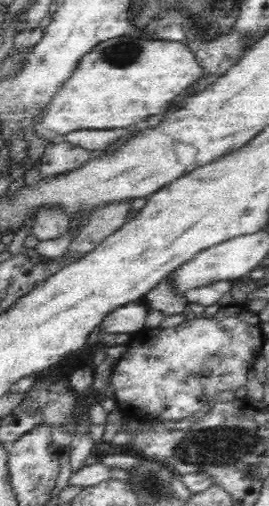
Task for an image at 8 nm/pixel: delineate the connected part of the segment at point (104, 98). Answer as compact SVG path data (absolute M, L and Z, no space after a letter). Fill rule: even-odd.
M121 35L111 37L97 43L91 51L88 51L77 65L76 71L64 89L57 95L49 108L47 115L37 128L45 136L52 135L54 140L58 135L71 131L71 129L112 129L120 130L124 127L141 125L147 117L167 112L172 103L190 88L196 86L197 81L205 76L207 69L201 64L199 56L182 41L169 41L168 39L149 39L147 35L133 37Z

